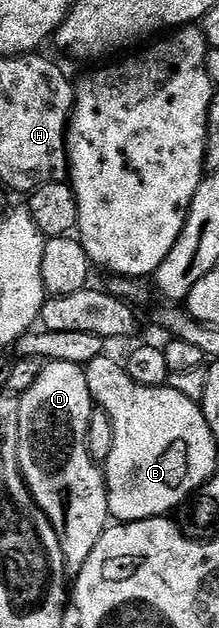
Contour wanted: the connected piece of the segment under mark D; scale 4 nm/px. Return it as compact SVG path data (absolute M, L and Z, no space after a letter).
M50 361L44 366L25 393L20 394L19 407L19 467L33 501L47 515L59 535L59 547L63 547L65 568L76 575L87 563L87 555L99 543L110 524L109 490L105 487L105 474L98 462L91 459L87 447L87 427L95 408L91 391L87 387L87 375L82 366L75 363Z

